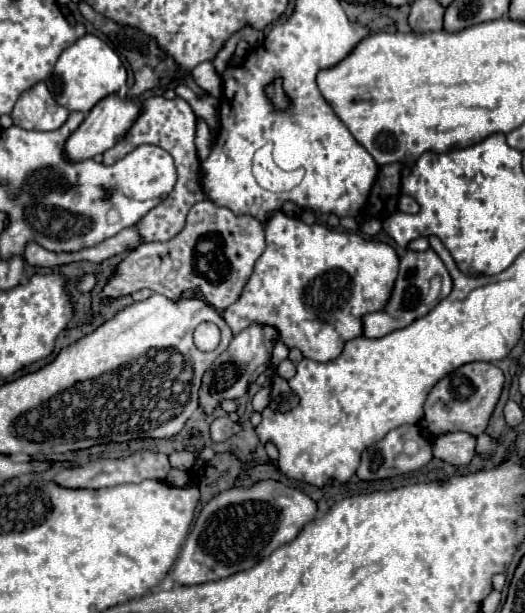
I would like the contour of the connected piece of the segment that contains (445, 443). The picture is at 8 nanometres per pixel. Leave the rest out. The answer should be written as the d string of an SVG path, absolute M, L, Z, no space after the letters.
M447 433L433 441L433 455L453 467L467 467L475 455L475 437L469 433Z

